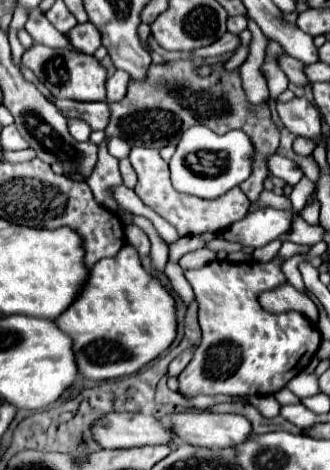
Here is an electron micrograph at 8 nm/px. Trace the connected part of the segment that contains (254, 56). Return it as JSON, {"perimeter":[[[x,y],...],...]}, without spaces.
{"perimeter":[[[247,17],[249,21],[249,31],[251,31],[251,43],[249,43],[249,55],[245,59],[245,63],[239,67],[239,75],[243,81],[243,89],[245,95],[249,99],[249,103],[253,105],[261,105],[269,99],[269,89],[267,89],[267,81],[261,73],[261,65],[263,65],[263,57],[265,57],[265,47],[267,47],[267,37],[263,35],[263,31],[257,27],[257,23],[253,23],[251,17]]]}

